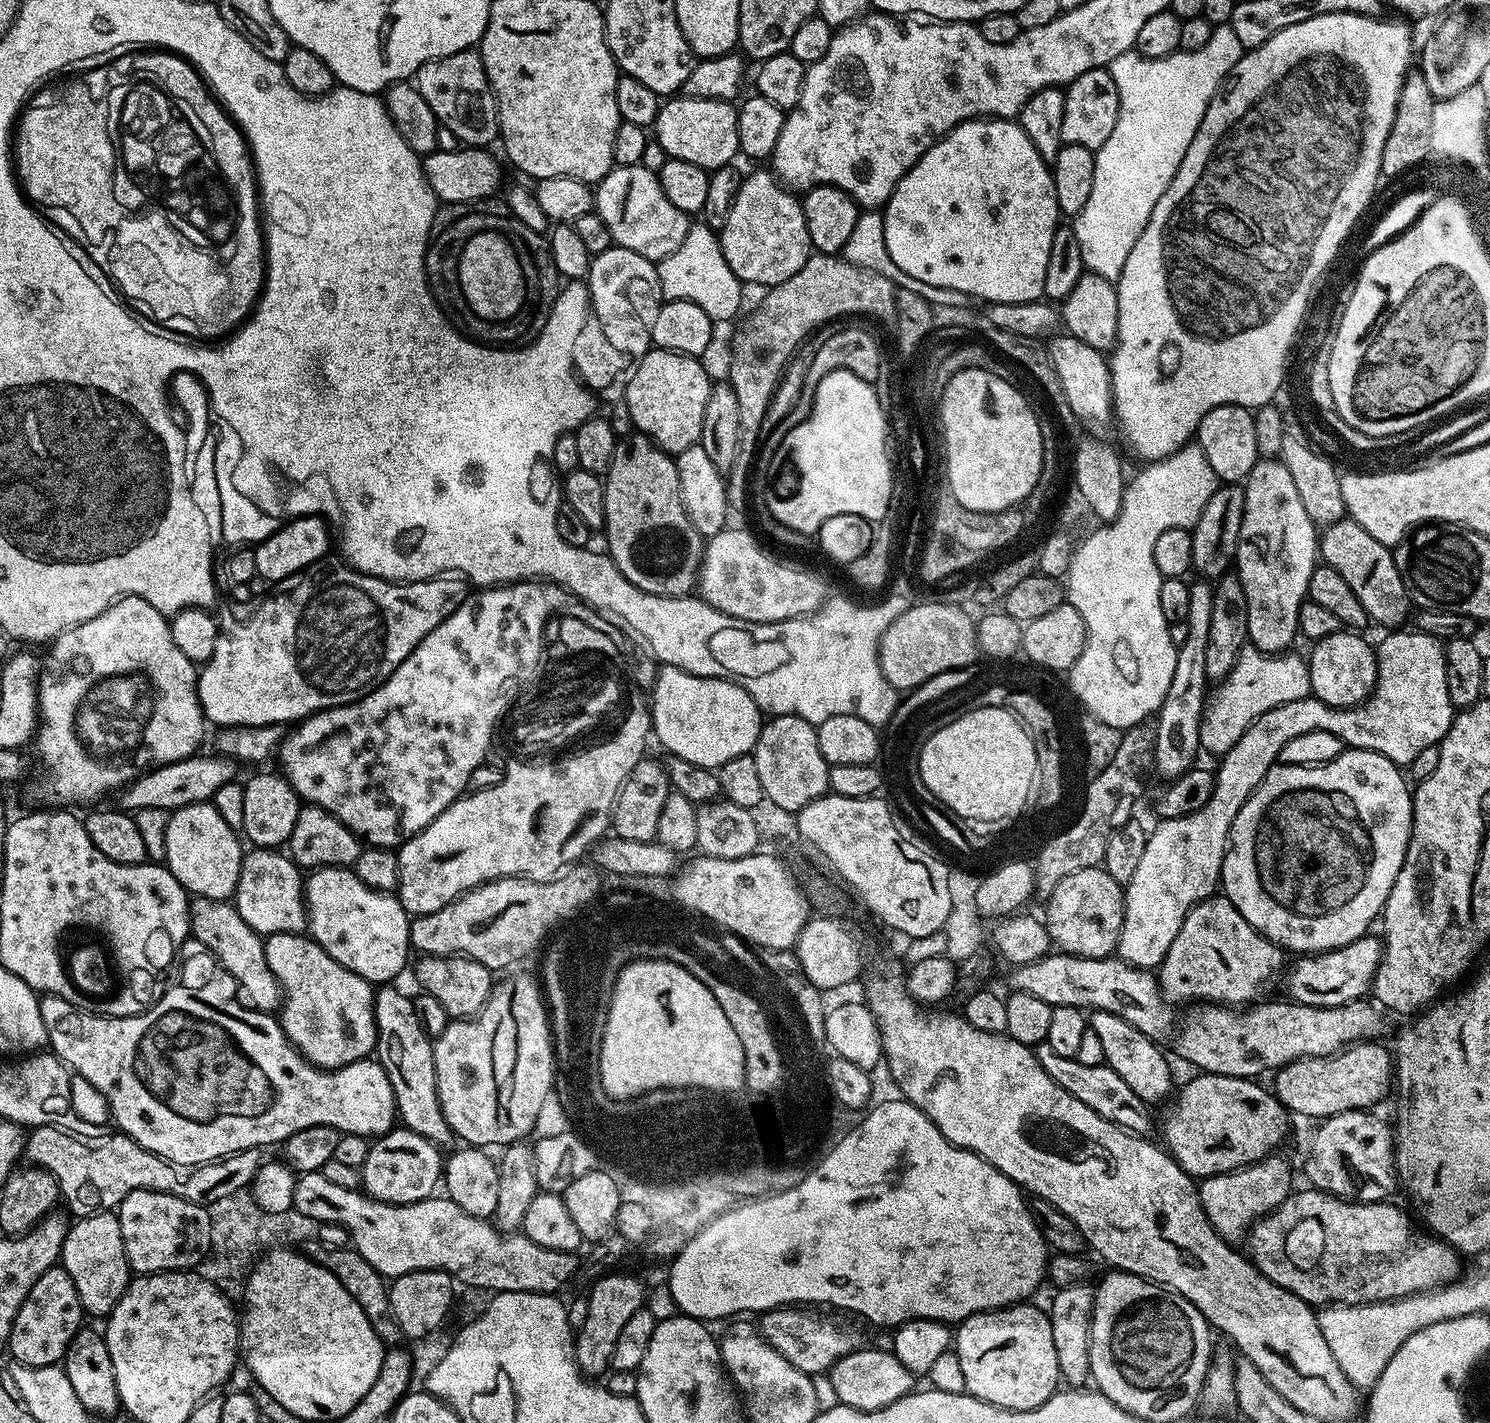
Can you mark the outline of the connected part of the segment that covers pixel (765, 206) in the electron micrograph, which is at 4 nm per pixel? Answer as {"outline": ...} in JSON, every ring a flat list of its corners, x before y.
{"outline":[[771,171,752,172,741,179,740,188,732,200,728,217,718,235,722,254,726,254,726,262,730,270,734,270,736,277,745,285,771,286,786,282,786,278,794,278,794,274,798,274,798,270,806,266,809,256,813,255,814,249,810,242,810,234,806,230,804,205,797,197,795,200,792,196,795,195,785,188]]}

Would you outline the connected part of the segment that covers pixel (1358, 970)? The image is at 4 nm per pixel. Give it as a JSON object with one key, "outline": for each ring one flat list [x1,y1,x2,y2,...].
{"outline":[[1365,934,1354,942,1341,948,1332,948,1328,952,1304,954,1292,969,1287,969,1283,977,1284,984,1293,1001,1297,1004,1315,1008,1333,1008,1346,1006,1355,1000,1365,999,1372,991,1372,980,1380,965,1382,940,1379,935]]}

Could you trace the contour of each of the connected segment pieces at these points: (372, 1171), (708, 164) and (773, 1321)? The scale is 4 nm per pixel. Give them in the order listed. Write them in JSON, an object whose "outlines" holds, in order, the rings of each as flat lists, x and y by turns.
{"outlines":[[[403,1126,379,1137,369,1147,364,1167,360,1169,362,1188,373,1200,387,1204,413,1204,427,1200,437,1191,442,1180,441,1149,430,1143,422,1134,414,1134]],[[686,95,669,99,660,105,654,125,654,138,671,159,694,162,694,166,709,170,726,167,736,160,734,158,740,152,737,109,732,107,727,100,699,100]],[[781,1306,758,1316,760,1337,774,1346,790,1366,798,1366,798,1370,813,1378,823,1377,836,1365,838,1358,846,1358,846,1354,856,1352,862,1346,858,1329,847,1328,834,1317,823,1316,820,1312,823,1311,809,1310,804,1306]]]}

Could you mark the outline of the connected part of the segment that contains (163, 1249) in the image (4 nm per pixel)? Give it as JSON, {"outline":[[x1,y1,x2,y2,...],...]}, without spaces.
{"outline":[[139,1188,120,1203,118,1215,128,1266,133,1273,192,1270,208,1252,210,1214,205,1205,186,1202,174,1194]]}

